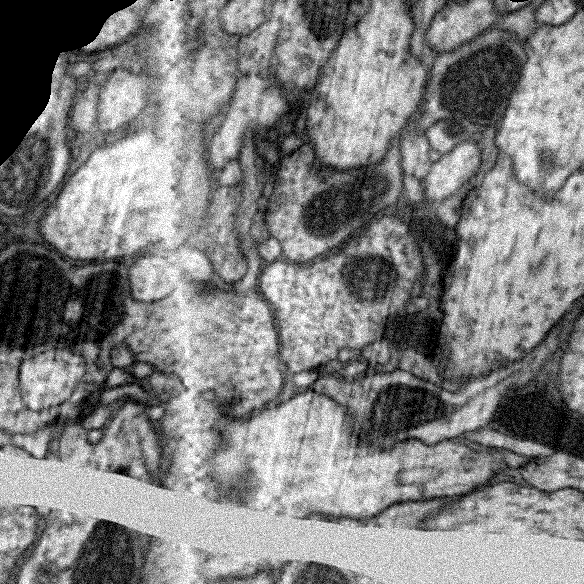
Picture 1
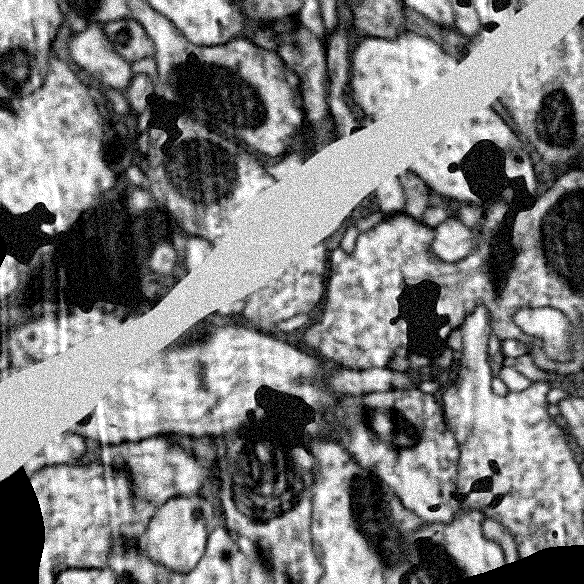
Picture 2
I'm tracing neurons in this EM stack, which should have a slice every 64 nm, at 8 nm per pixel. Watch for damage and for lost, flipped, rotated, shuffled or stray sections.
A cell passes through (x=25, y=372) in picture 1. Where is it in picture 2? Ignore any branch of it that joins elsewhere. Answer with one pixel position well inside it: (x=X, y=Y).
(x=548, y=323)

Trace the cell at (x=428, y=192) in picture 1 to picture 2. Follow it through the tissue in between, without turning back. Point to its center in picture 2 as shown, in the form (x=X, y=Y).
(x=92, y=49)

